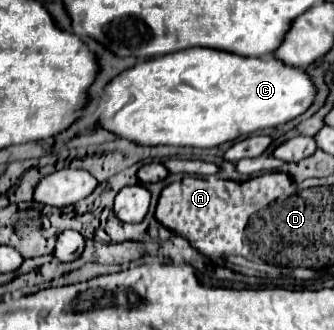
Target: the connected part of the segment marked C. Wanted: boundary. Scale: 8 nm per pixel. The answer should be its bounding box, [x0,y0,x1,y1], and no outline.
[98,49,318,147]

